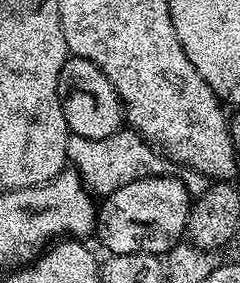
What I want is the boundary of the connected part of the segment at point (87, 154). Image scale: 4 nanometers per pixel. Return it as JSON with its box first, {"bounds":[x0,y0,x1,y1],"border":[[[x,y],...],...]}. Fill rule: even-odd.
{"bounds":[68,130,170,198],"border":[[[121,130],[106,138],[69,135],[68,164],[79,174],[88,191],[100,198],[135,180],[147,176],[163,176],[170,168],[169,161],[153,145],[131,130]]]}

